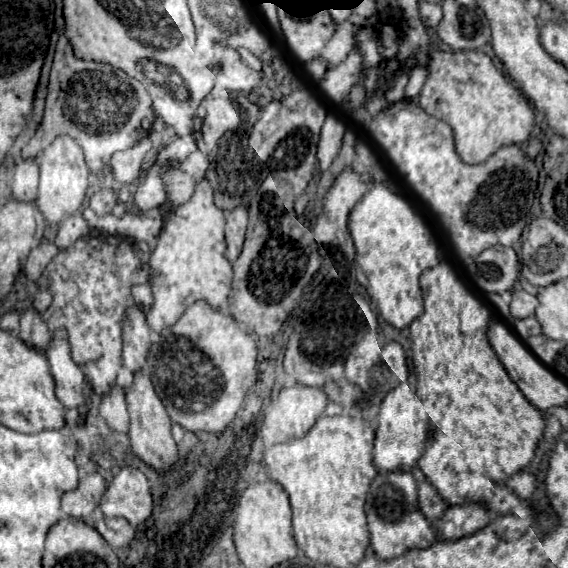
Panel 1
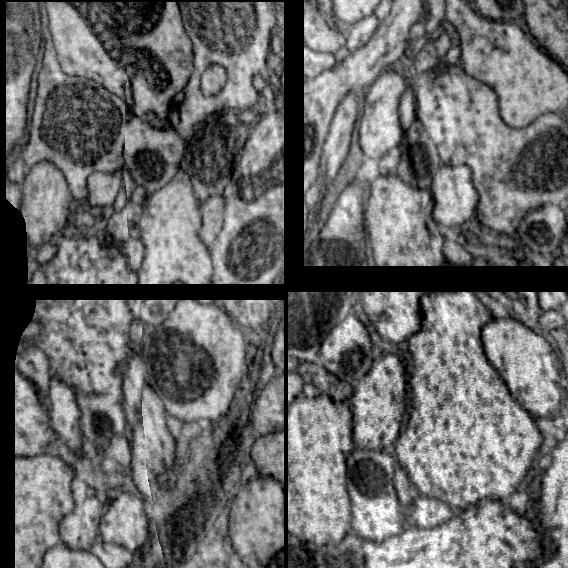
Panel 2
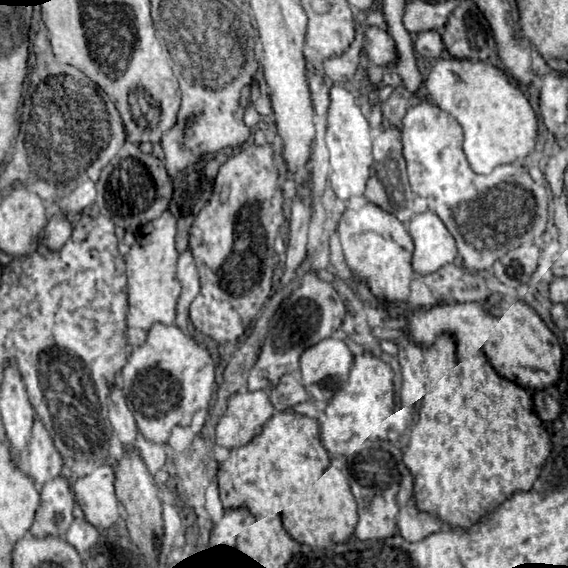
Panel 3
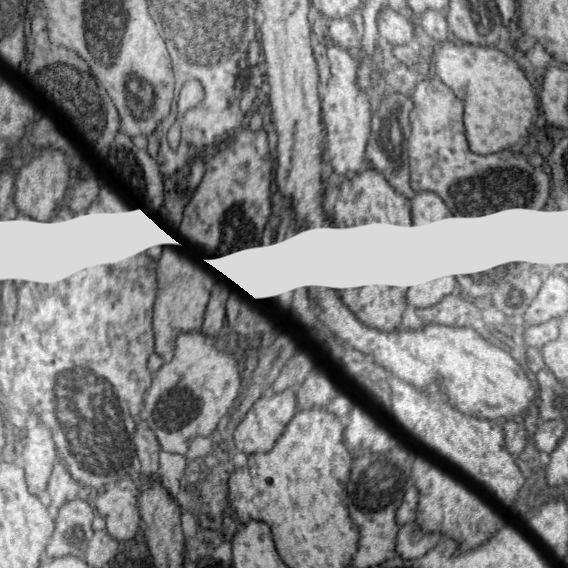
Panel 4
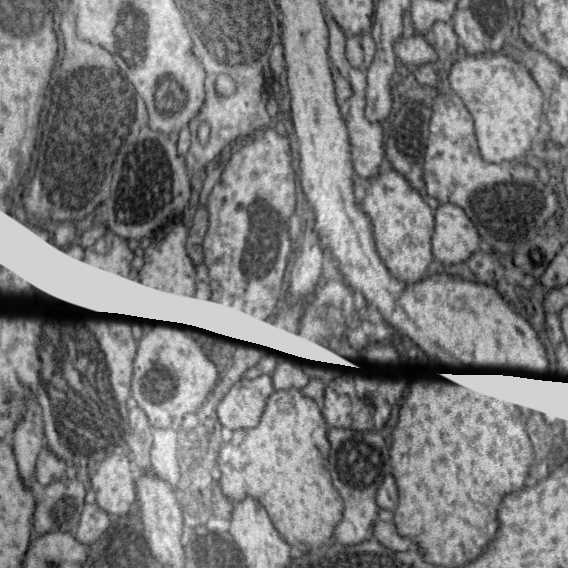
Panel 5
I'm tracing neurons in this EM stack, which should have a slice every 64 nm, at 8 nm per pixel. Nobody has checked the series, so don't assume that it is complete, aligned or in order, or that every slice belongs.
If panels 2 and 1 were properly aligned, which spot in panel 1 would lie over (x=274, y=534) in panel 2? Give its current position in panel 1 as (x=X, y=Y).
(x=278, y=549)

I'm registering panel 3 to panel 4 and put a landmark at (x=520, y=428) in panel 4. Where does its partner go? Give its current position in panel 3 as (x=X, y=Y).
(x=547, y=393)

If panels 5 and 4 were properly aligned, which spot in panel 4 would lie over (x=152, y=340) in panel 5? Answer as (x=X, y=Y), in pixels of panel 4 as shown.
(x=170, y=369)

